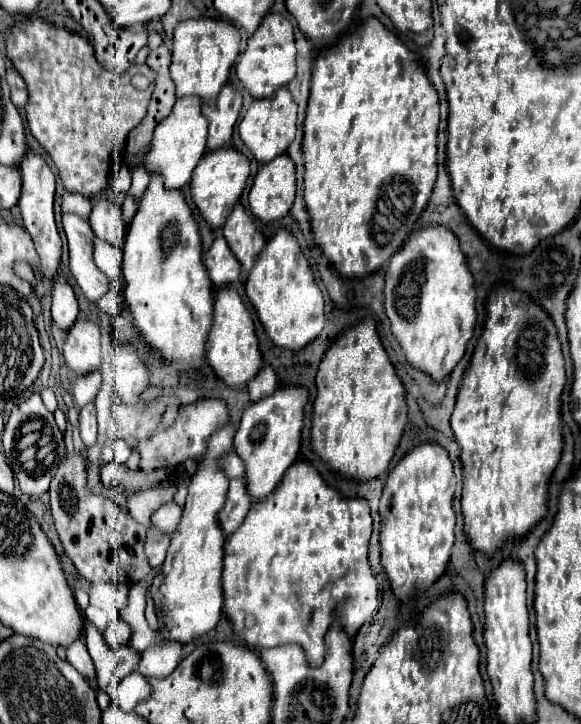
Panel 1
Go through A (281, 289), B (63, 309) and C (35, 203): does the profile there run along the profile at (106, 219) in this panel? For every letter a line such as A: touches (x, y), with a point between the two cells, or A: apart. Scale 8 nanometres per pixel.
A: apart
B: apart
C: apart

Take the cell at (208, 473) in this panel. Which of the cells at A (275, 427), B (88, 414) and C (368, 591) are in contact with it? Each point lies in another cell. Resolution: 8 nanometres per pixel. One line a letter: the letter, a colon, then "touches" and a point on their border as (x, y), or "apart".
A: touches (233, 439)
B: apart
C: touches (221, 578)

